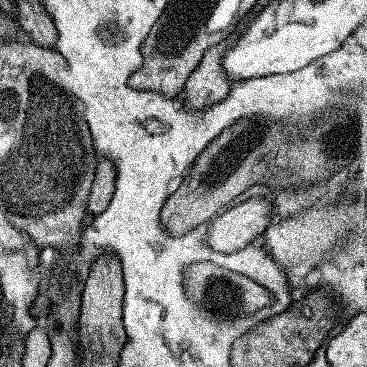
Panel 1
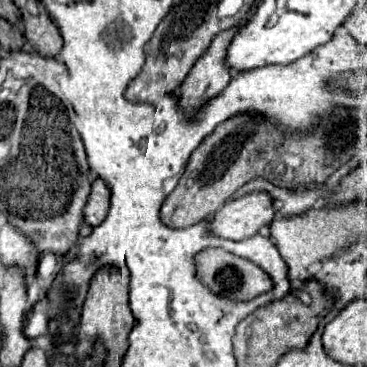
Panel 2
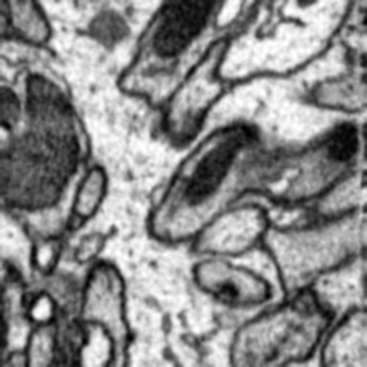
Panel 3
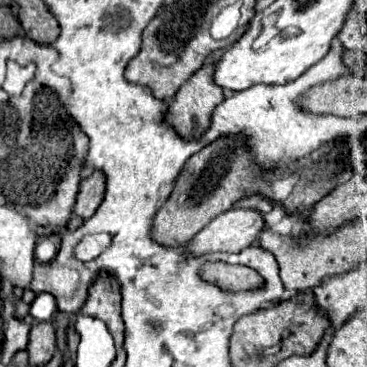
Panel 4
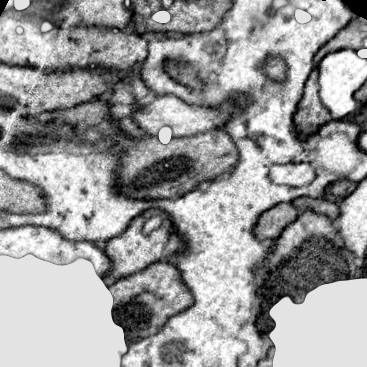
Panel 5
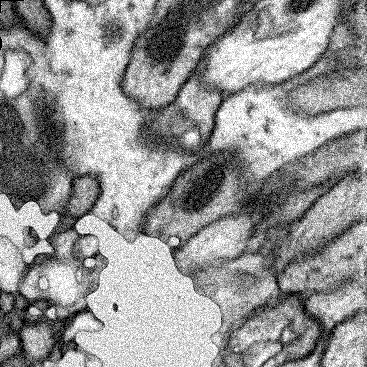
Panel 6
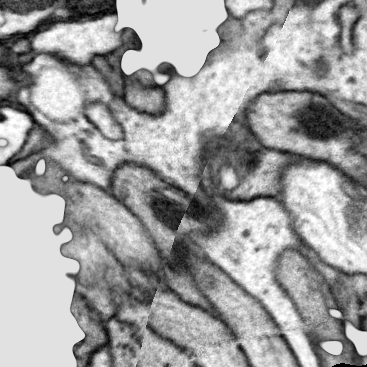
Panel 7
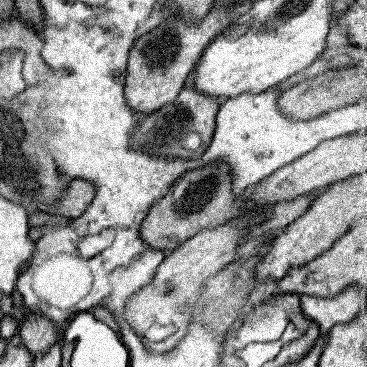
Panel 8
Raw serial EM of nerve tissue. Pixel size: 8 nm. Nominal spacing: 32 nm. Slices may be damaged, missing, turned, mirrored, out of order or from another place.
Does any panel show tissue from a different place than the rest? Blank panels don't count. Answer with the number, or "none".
none

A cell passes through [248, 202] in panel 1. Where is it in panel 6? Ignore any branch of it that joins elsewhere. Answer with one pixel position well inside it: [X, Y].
[226, 239]

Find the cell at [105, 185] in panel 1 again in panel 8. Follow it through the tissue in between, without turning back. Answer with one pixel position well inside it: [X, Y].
[80, 193]

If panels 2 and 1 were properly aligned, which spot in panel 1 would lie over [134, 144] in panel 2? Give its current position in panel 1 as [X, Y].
[141, 124]

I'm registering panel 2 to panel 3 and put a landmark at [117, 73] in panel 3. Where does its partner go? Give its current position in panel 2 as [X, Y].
[122, 83]

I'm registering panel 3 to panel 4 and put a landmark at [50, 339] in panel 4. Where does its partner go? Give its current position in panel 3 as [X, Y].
[49, 341]

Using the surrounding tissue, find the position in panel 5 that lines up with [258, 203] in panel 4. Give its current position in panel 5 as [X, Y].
[125, 130]

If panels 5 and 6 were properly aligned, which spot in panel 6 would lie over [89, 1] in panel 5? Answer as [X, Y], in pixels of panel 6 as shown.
[353, 299]

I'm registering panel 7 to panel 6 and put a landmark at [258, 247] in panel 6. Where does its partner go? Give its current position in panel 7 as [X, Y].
[137, 285]

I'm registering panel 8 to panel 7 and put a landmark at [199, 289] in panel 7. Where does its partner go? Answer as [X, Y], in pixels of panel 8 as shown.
[294, 197]

